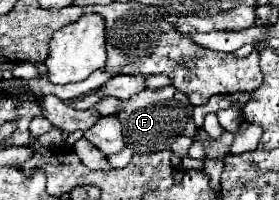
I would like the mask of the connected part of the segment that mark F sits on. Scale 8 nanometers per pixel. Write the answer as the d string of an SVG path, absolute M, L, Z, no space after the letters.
M174 86L158 88L158 90L142 90L140 94L132 96L130 100L124 102L122 110L118 112L118 120L124 130L124 142L126 146L136 152L136 154L152 154L160 150L168 150L170 144L178 136L188 136L194 138L196 126L192 122L192 102L188 96Z

